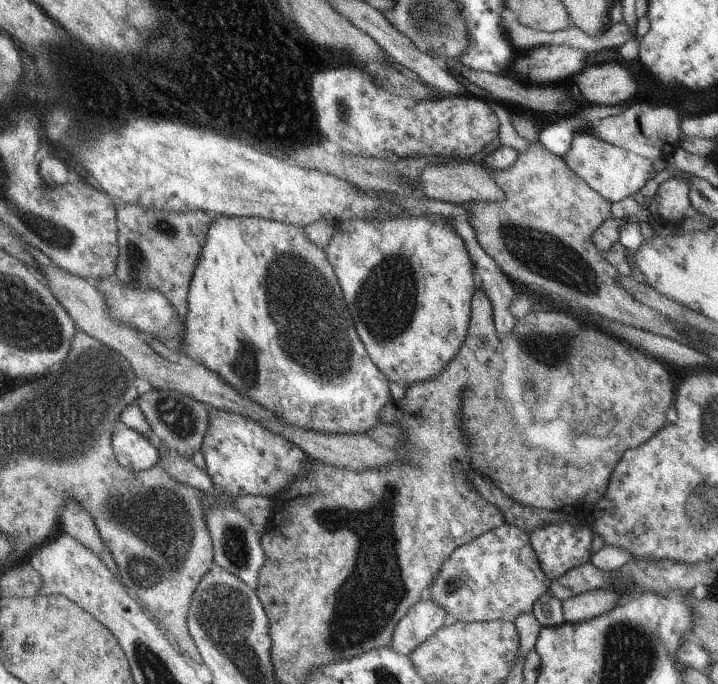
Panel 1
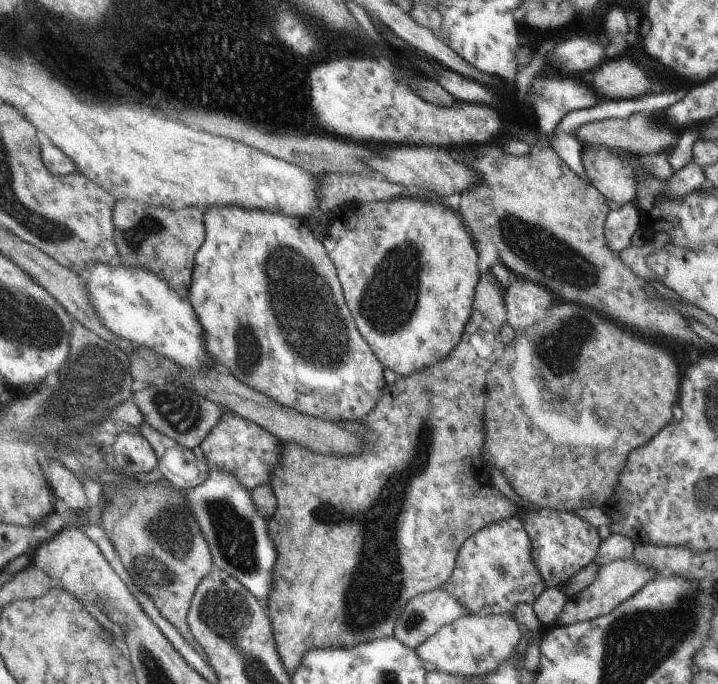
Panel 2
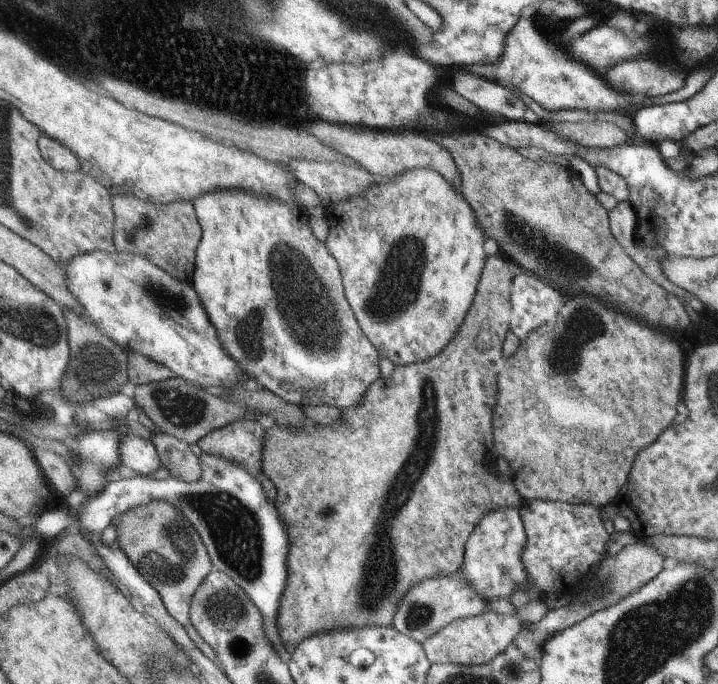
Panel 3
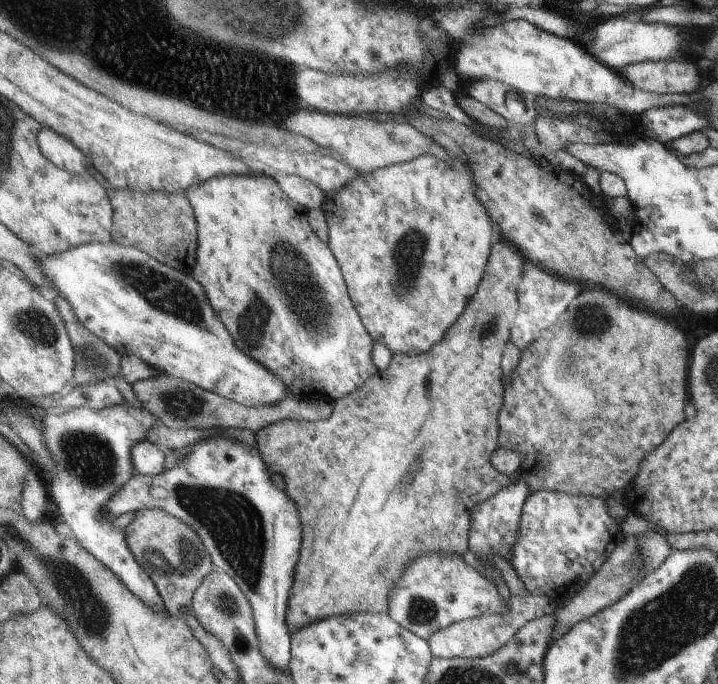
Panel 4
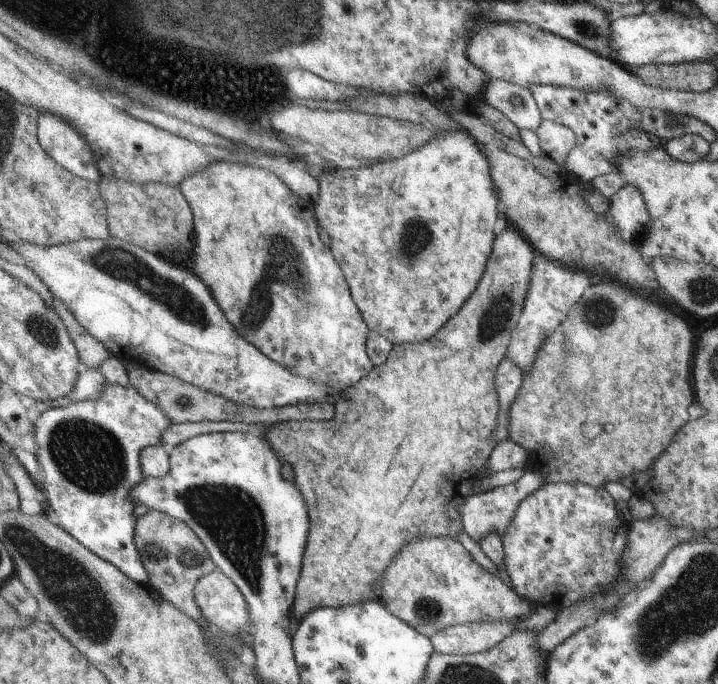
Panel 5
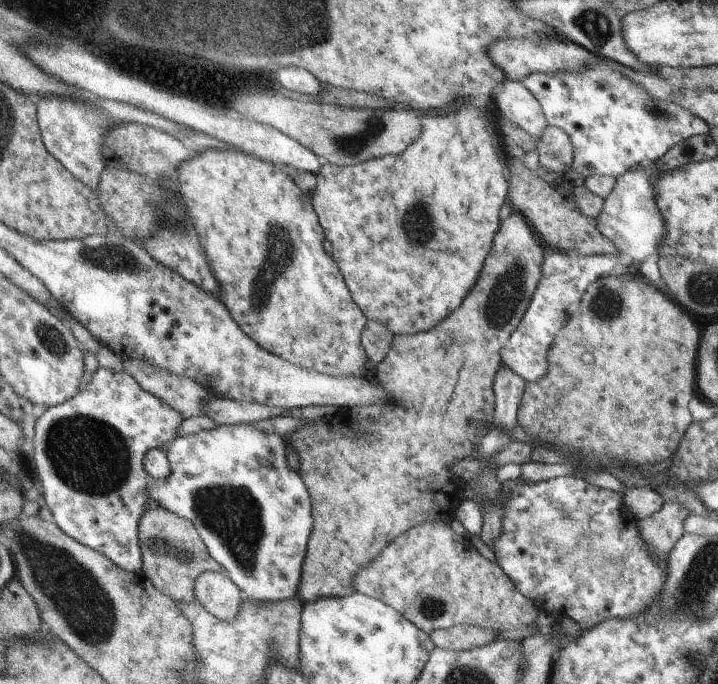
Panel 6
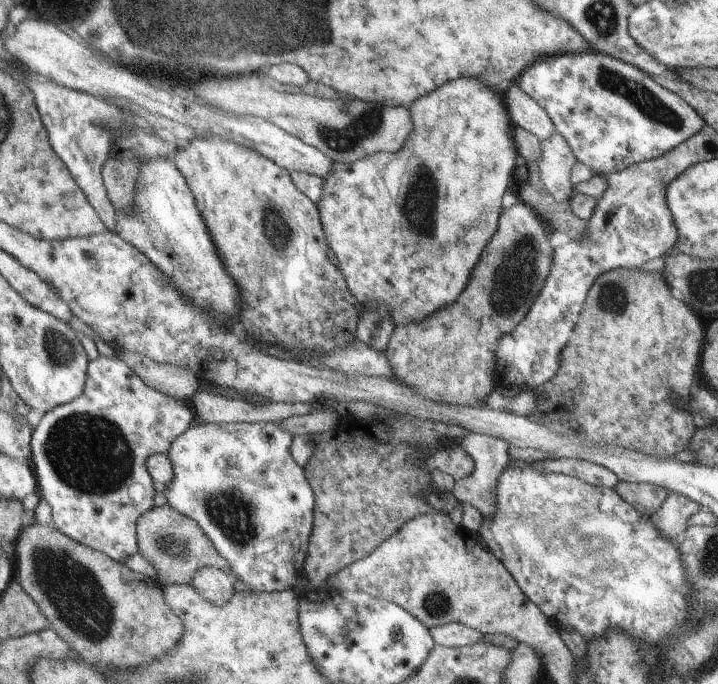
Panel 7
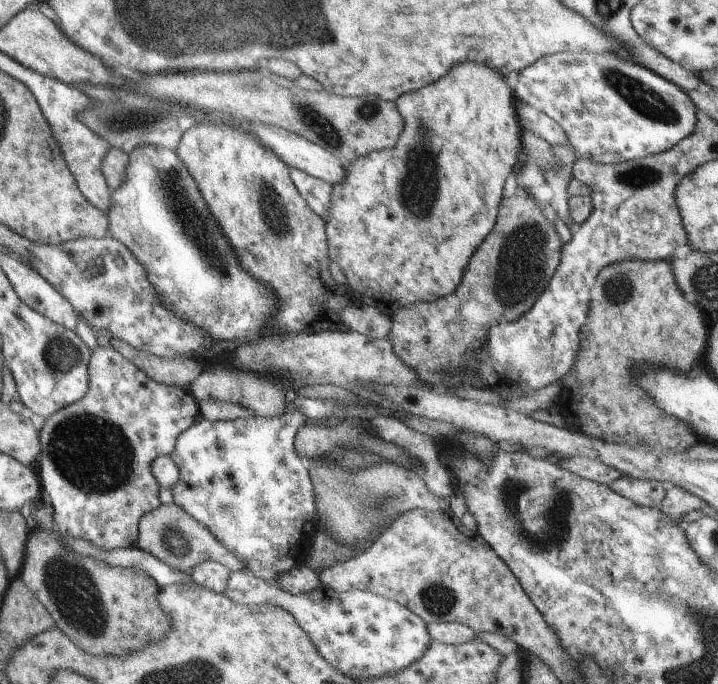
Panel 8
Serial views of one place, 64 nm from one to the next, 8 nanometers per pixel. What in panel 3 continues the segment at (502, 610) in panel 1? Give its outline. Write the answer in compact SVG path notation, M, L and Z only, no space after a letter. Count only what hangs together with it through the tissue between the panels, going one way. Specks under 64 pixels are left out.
M495 508L487 512L487 516L483 516L466 540L466 554L458 569L461 578L467 580L471 588L487 600L487 604L490 604L492 598L509 600L516 587L522 587L528 596L536 597L531 590L530 576L522 562L527 539L518 508Z

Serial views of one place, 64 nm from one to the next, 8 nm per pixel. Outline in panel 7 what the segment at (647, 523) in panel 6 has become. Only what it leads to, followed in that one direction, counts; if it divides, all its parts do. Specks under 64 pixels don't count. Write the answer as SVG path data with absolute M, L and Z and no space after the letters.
M668 492L660 508L649 518L651 518L653 526L659 530L659 534L663 538L667 538L667 542L676 546L676 542L680 541L685 532L689 516L701 509L700 504L687 497Z

